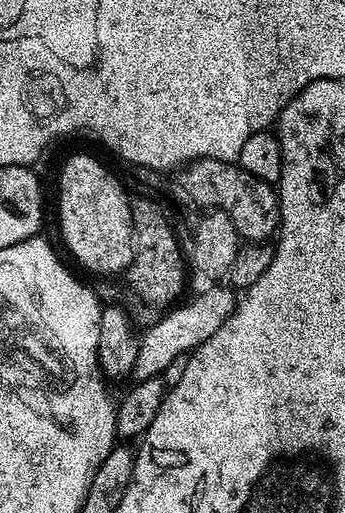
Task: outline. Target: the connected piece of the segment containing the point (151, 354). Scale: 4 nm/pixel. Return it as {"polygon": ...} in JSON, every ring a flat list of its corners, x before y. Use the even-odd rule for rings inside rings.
{"polygon":[[226,285,210,287,207,291,200,292,191,303,186,303,183,307,178,306,171,306,161,319,145,328,138,345,133,372,138,379,161,376,162,371,175,360,177,354,189,353,204,341,208,341,208,337,212,337,212,333,216,333,216,329,220,329,220,325,224,325,224,321,228,321,228,317,233,313,236,295]]}

